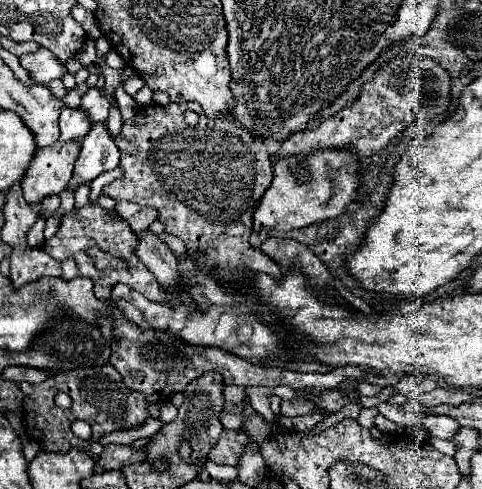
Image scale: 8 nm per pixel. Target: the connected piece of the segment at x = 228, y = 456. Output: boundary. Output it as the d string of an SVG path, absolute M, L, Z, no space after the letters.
M225 429L217 445L209 451L209 461L223 465L237 465L243 445L247 443L247 433L243 429Z

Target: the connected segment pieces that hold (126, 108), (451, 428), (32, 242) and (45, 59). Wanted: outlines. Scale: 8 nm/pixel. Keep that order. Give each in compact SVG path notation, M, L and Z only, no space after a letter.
M122 83L116 88L114 95L117 103L119 103L119 111L123 113L123 121L127 121L135 114L136 103L131 96L125 93Z
M425 415L423 417L423 425L425 429L433 435L433 437L439 437L439 439L445 439L445 441L453 441L457 431L459 431L459 423L451 417L445 417L445 415Z
M38 216L37 223L29 229L29 247L41 247L45 243L43 239L43 229L45 229L45 220Z
M49 49L21 55L21 65L29 71L31 79L35 79L37 83L49 83L53 79L61 79L63 75L67 75L67 67Z

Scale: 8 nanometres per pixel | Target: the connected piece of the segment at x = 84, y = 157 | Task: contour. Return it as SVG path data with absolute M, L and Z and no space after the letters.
M105 121L93 123L91 131L83 137L83 147L75 163L75 171L69 187L75 189L85 181L95 179L99 173L115 169L119 165L119 159L121 153L107 131L107 123Z

